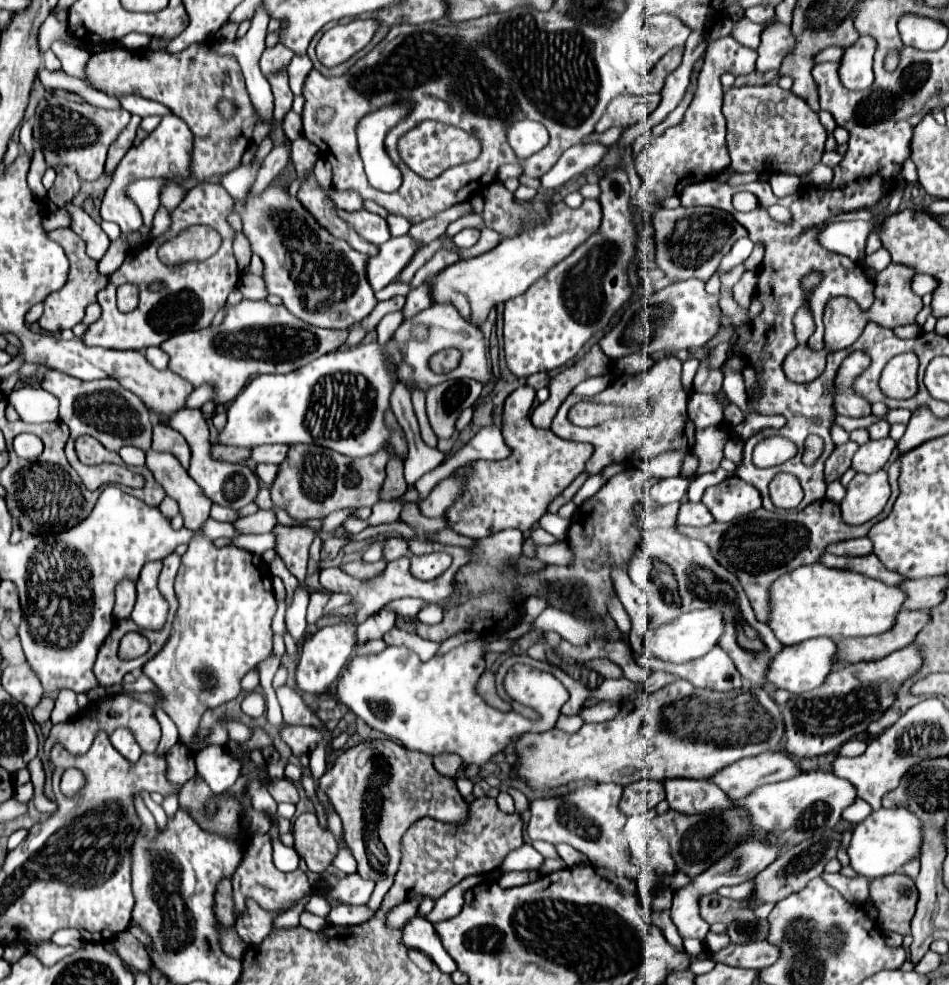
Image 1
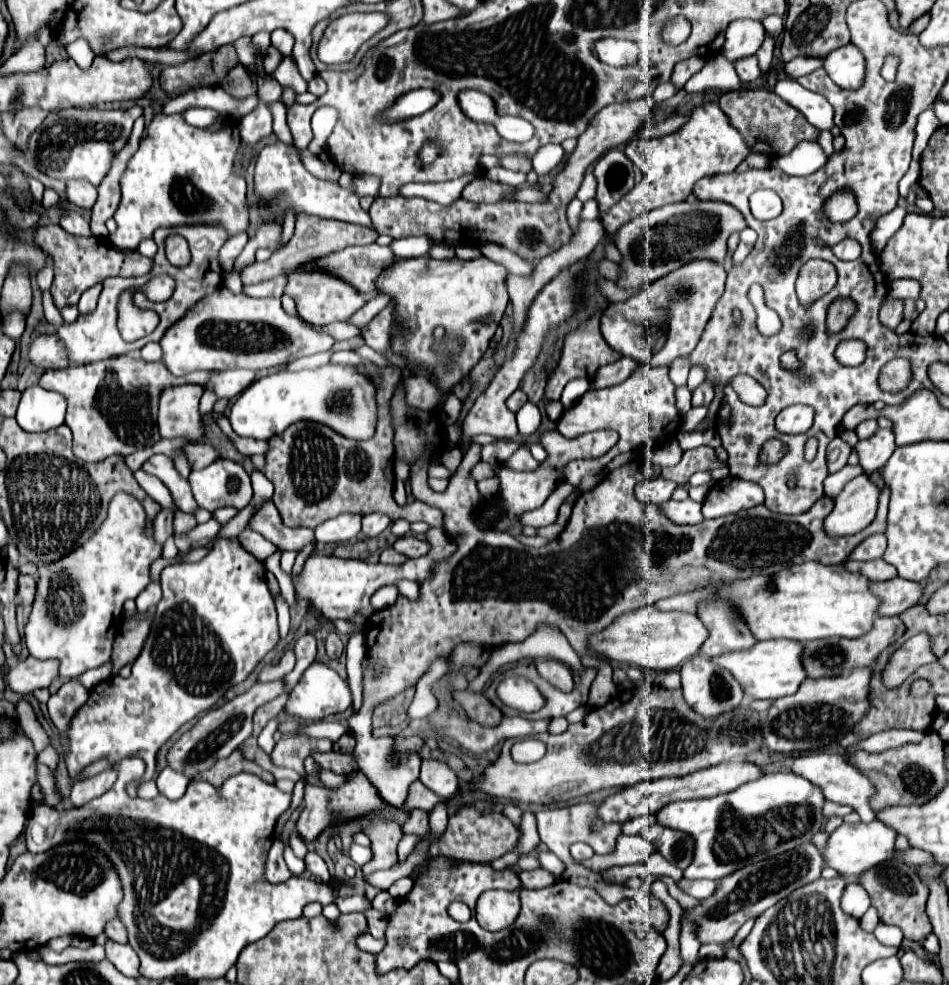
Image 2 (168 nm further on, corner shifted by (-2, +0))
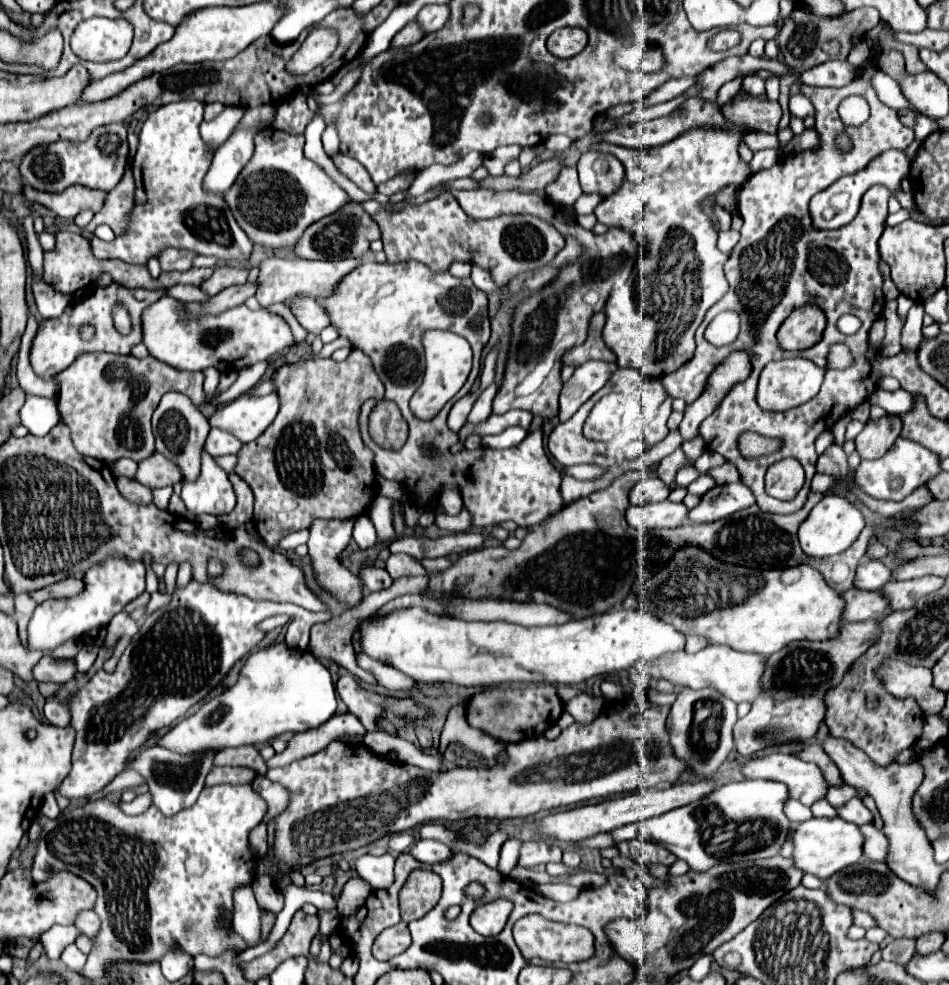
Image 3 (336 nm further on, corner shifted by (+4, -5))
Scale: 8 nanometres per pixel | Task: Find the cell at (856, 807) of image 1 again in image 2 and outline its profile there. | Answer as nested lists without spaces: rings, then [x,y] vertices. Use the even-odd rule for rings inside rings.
[[[824,803],[824,815],[826,817],[846,817],[850,811],[854,811],[852,807],[848,807],[848,805],[836,805],[836,803]]]

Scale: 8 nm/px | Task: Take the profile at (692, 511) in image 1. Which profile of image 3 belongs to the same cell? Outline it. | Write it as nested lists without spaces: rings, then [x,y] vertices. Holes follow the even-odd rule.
[[[658,502],[646,506],[628,506],[626,522],[636,530],[652,530],[652,528],[676,528],[684,524],[688,518],[688,508],[682,502]]]

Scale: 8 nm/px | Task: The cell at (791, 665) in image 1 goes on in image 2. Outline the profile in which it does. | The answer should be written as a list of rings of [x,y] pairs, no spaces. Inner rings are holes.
[[[770,639],[770,641],[758,641],[756,647],[748,651],[732,651],[728,655],[714,657],[720,667],[726,667],[732,671],[732,675],[740,681],[744,687],[744,693],[752,699],[778,699],[784,695],[794,695],[802,681],[808,677],[806,669],[802,665],[802,653],[804,645],[788,639]]]

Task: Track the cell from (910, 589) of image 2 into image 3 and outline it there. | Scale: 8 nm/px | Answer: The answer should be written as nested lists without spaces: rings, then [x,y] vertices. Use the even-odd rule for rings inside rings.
[[[846,590],[842,592],[844,610],[842,610],[842,624],[846,622],[862,622],[862,620],[880,620],[888,612],[886,600],[878,592],[866,590]]]

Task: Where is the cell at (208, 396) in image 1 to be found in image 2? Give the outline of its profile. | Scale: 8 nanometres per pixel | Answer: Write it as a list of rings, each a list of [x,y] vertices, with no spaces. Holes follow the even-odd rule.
[[[244,369],[222,371],[222,373],[212,373],[204,389],[212,389],[218,399],[232,399],[240,395],[254,379],[256,379],[254,371],[244,371]]]

